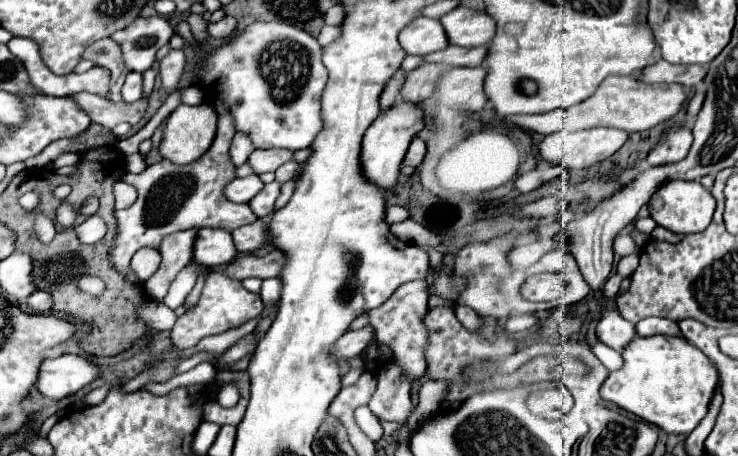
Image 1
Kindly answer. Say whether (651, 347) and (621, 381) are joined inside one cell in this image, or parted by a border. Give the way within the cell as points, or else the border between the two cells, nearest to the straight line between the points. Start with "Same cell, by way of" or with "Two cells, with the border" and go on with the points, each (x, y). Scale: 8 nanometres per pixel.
Same cell, by way of (640, 369)

